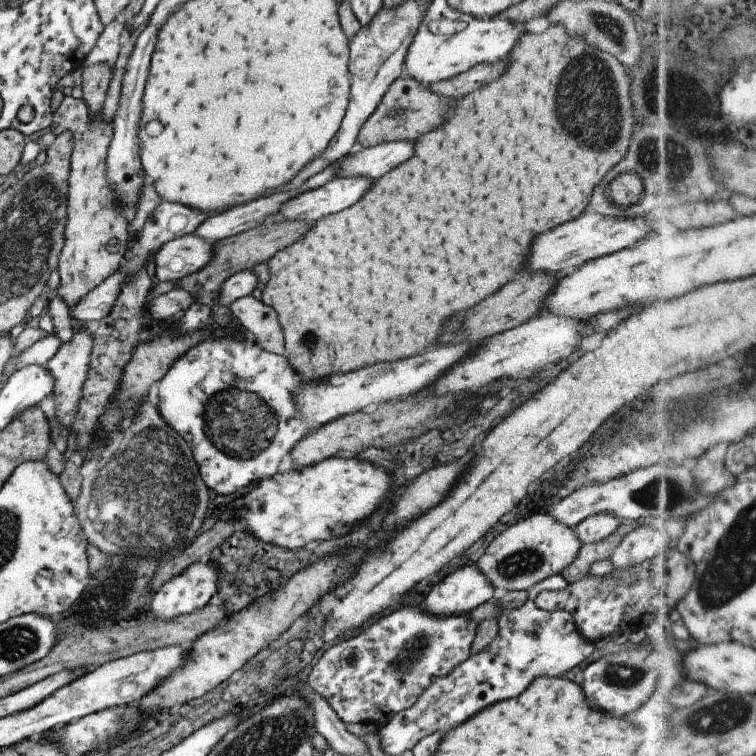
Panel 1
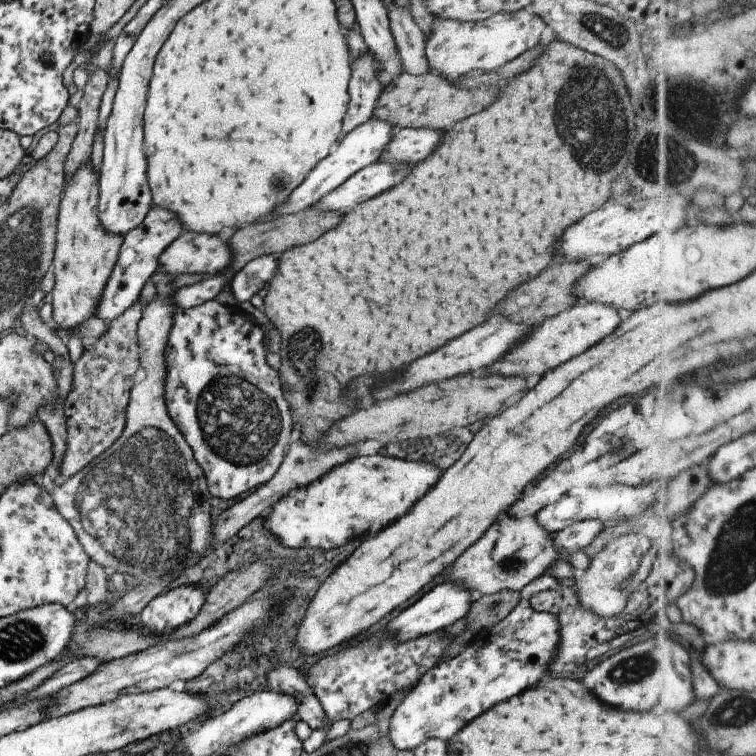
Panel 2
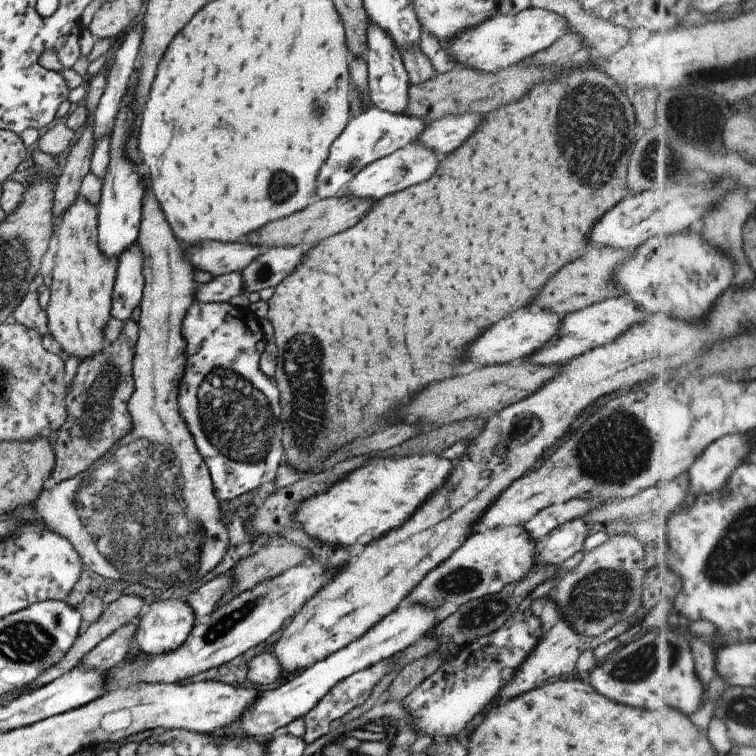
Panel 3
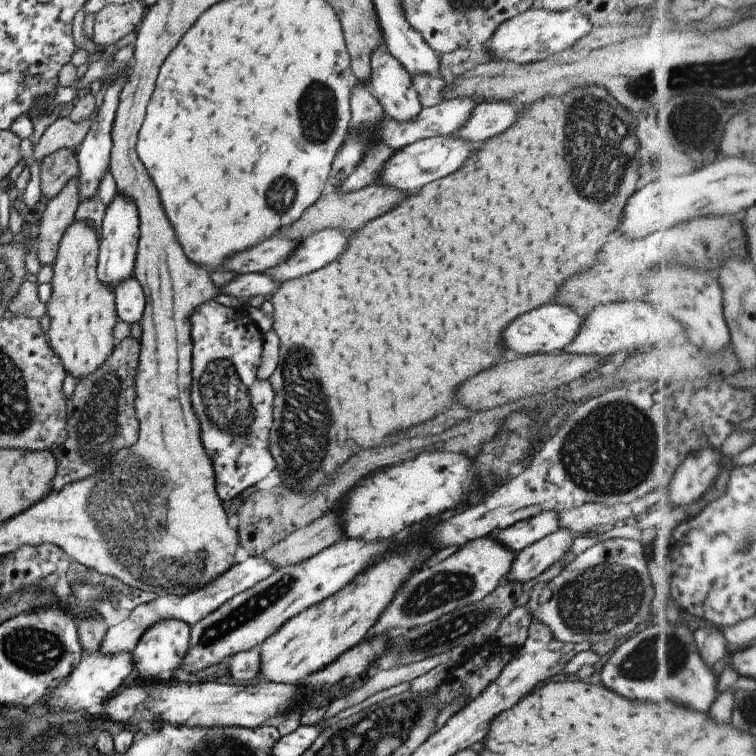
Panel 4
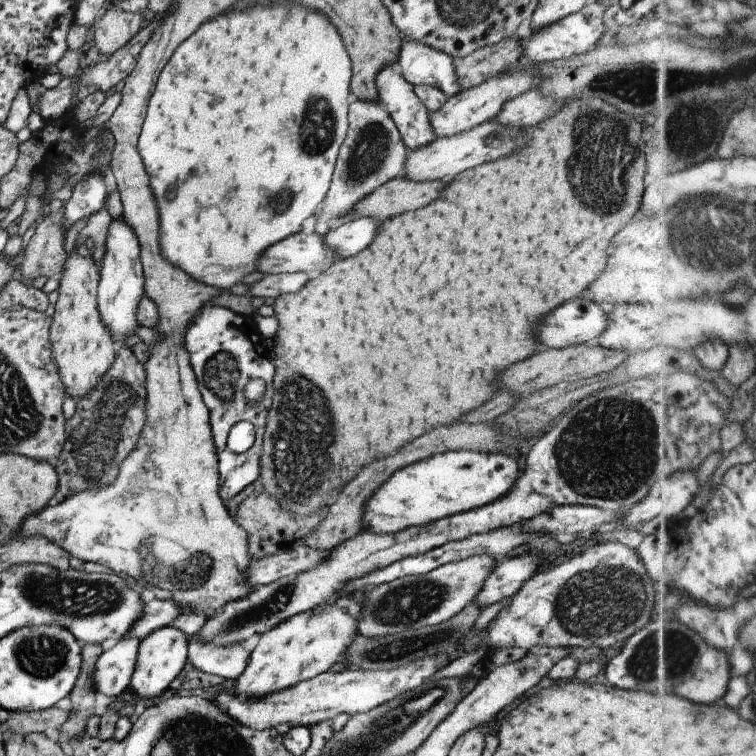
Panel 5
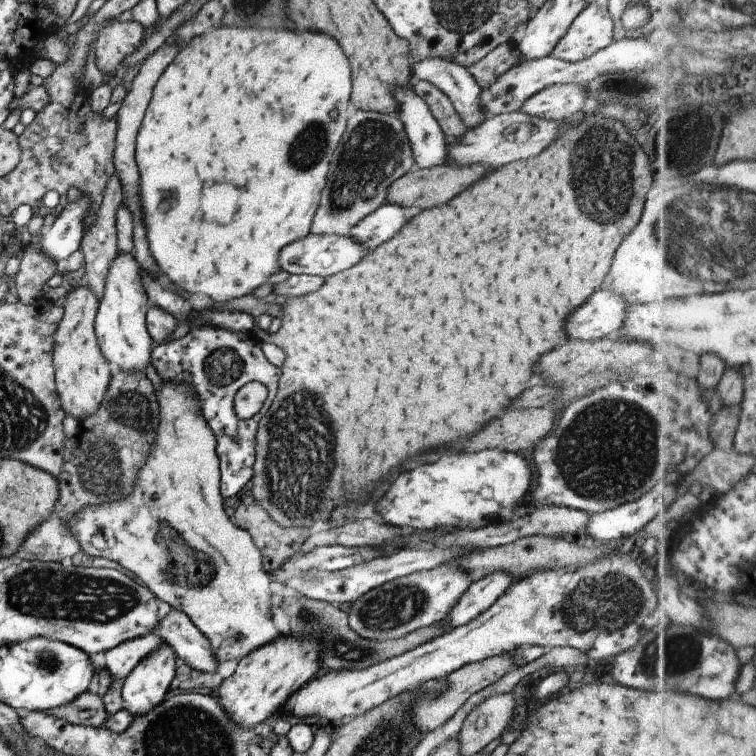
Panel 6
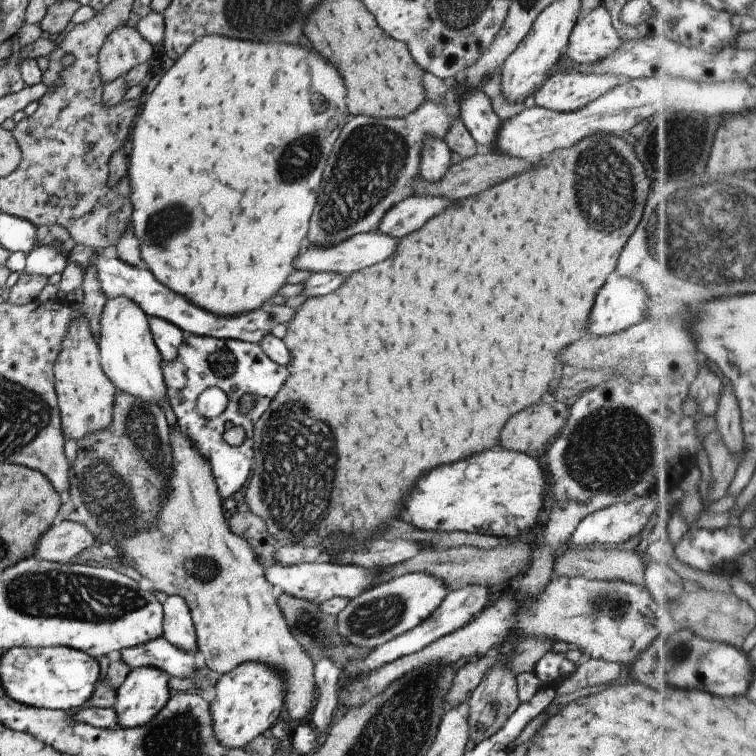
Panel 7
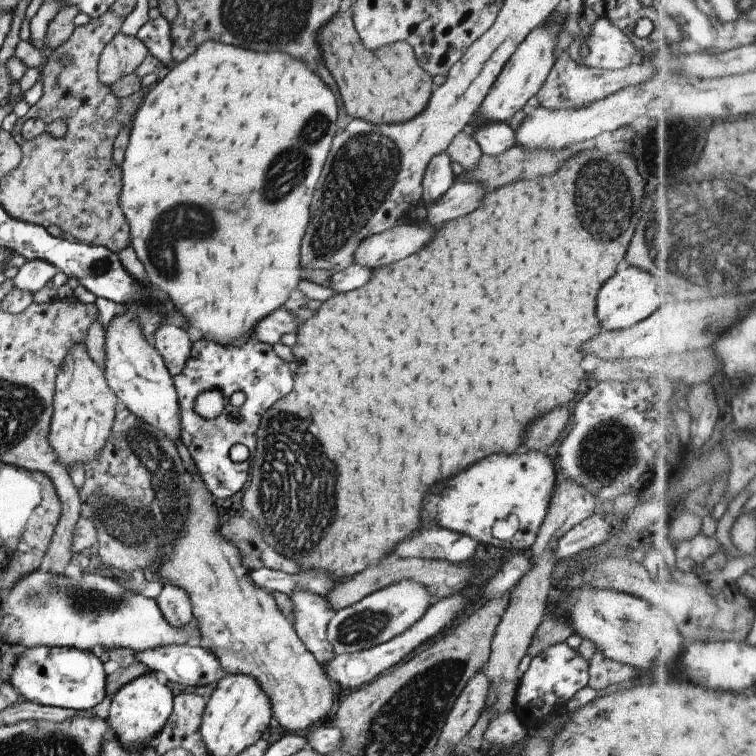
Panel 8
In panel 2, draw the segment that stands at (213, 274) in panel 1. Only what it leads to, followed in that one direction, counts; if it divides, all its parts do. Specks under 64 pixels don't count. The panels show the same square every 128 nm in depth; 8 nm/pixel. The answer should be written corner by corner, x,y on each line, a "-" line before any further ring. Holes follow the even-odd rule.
309,207
298,213
287,213
266,221
257,221
252,225
246,225
238,229
237,232
228,241
233,251
233,260
228,269
222,273
227,278
227,284
218,296
214,299
220,304
228,307
238,307
238,301
231,292
231,281
236,273
238,273
249,261
263,255
282,254
289,249
299,245
306,245
318,240
331,229
336,229
343,220
344,213
339,211
322,211
319,207

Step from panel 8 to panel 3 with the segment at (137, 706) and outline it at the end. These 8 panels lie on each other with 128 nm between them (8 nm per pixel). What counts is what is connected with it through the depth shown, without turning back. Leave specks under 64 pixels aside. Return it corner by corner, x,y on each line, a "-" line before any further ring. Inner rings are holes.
179,600
158,601
146,606
145,611
141,614
137,624
137,630
134,638
140,647
142,655
146,657
158,657
178,648
185,644
190,632
195,626
195,617
190,605

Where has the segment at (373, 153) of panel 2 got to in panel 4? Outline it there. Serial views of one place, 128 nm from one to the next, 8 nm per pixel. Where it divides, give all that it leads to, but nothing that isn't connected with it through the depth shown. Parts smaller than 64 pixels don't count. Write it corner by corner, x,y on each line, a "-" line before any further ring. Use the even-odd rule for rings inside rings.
456,98
456,100
442,101
440,104
433,107
423,108
416,114
414,120
401,122
385,115
380,122
370,122
372,126
366,126
366,128
370,128
372,132
354,134
352,130
348,130
348,134
346,134
346,138
344,138
340,150
336,152
336,158
334,158
334,162
332,162
328,180
331,181
330,183
338,190
340,184
342,184
342,182
346,180
346,177
350,176
350,173
360,164
360,160
362,160
362,156
364,156
364,152
366,152
366,148
368,148
370,142
376,142
376,140
378,140
378,142
384,142
386,146
390,146
392,150
397,151
420,139
439,136
449,137
450,134
456,134
456,132
468,122
468,118
470,118
470,114
472,114
472,110
474,110
474,106
476,105
477,102
474,98

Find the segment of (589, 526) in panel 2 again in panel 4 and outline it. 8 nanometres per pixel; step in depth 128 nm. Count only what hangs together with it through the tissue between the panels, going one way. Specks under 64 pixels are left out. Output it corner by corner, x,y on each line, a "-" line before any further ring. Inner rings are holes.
558,528
537,543
523,548
517,553
505,581
526,584
544,570
558,562
572,548
574,537
570,530

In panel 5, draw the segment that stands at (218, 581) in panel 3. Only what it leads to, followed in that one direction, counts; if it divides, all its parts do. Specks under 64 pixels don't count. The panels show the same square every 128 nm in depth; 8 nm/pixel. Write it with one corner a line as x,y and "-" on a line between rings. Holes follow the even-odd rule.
298,546
280,554
272,554
252,560
248,568
248,584
252,588
267,585
284,576
294,576
300,572
308,572
310,568
316,568
320,560
326,560
328,552
322,550
312,550
308,546
-
153,599
150,602
144,602
144,614
138,618
138,622
126,632
124,638
138,638
144,640
150,632
167,626
177,617
190,613
190,610
180,608
174,600

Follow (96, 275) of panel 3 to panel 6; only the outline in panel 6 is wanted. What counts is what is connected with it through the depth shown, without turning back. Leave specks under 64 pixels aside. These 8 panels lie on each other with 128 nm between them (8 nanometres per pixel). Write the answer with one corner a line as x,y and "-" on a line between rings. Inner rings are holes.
86,284
68,287
62,320
54,332
53,365
60,404
66,414
78,419
94,414
105,399
113,367
102,354
95,334
98,296

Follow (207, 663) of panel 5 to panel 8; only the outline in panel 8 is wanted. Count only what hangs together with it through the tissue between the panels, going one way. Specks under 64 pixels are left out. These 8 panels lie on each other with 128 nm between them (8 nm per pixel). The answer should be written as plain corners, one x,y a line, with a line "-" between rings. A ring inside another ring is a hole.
165,583
162,592
155,598
158,606
172,628
184,628
194,622
190,597
182,588

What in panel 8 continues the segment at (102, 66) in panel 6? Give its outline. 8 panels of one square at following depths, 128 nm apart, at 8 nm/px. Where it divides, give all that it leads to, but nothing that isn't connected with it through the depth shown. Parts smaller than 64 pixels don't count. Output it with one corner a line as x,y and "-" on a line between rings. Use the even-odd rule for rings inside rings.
119,32
106,46
98,61
98,78
111,87
124,76
134,73
150,54
137,36

